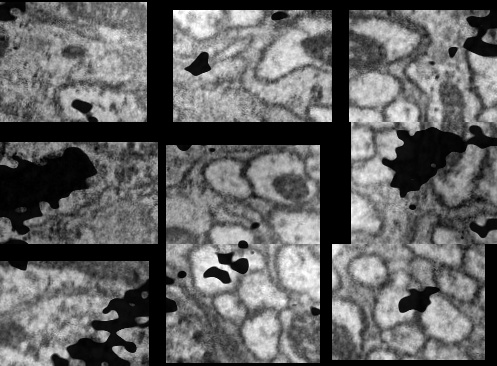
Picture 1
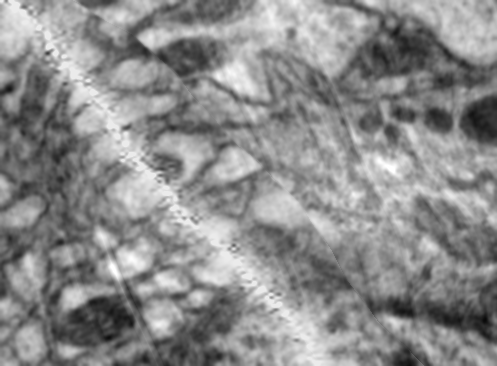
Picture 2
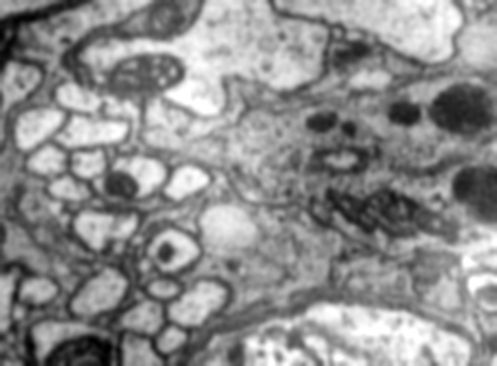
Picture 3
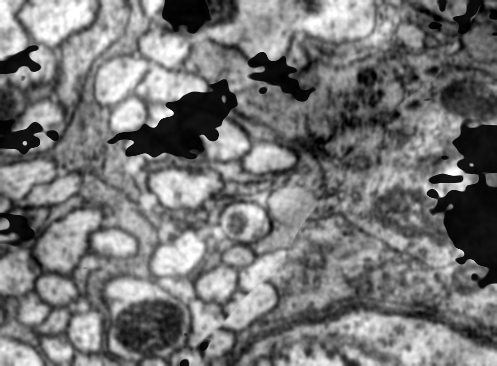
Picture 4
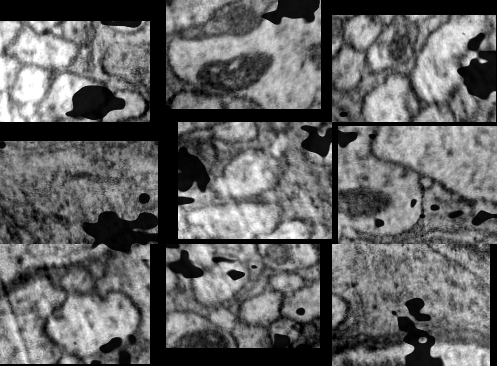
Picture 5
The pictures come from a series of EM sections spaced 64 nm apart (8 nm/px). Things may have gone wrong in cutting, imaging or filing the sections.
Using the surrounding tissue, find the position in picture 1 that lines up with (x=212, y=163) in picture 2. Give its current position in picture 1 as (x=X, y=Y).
(x=238, y=175)

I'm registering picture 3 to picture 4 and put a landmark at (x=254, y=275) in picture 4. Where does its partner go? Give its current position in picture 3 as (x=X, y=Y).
(x=193, y=305)

